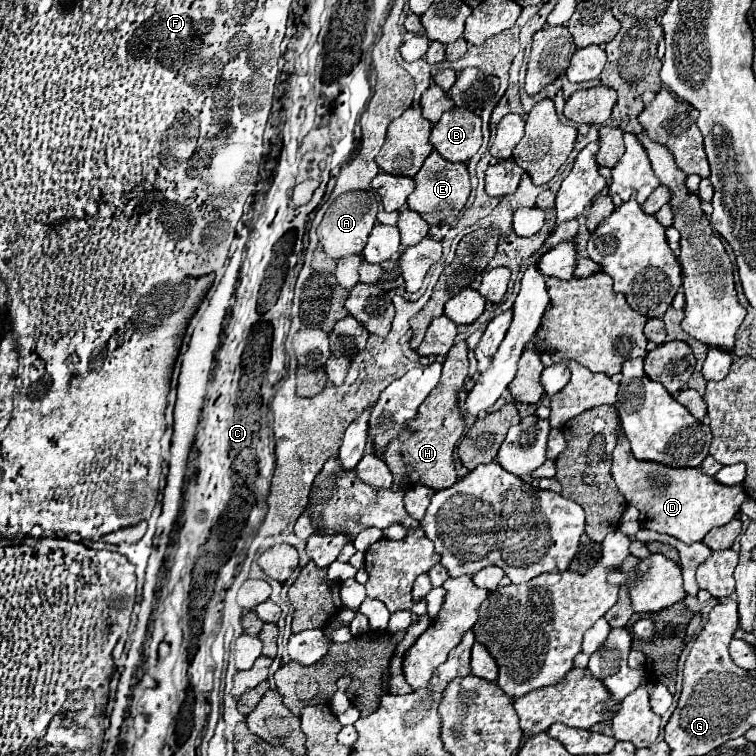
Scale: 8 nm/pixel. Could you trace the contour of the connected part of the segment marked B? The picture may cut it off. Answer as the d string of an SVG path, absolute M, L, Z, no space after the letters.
M452 108L442 114L430 134L434 150L450 162L468 162L482 144L482 120L466 110Z

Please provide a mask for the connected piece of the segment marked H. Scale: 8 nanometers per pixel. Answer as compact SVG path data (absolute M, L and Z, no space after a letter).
M462 340L450 348L444 360L442 378L438 386L422 402L414 422L410 422L408 428L400 434L400 438L394 440L390 448L384 452L384 462L388 464L394 476L394 484L402 482L404 476L408 476L412 484L422 484L436 490L448 488L456 482L452 452L464 432L462 414L458 412L458 404L456 404L456 392L462 388L466 376L468 376L468 344L466 340Z

